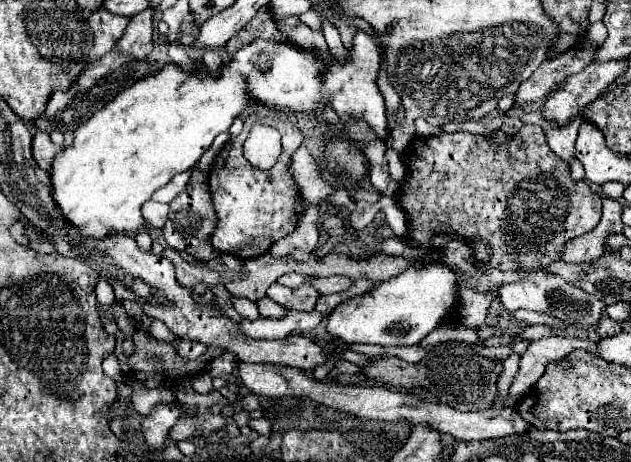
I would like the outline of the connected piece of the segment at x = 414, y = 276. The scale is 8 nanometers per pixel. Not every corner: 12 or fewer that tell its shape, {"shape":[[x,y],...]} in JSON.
{"shape":[[441,262],[339,304],[331,338],[413,346],[459,302]]}

